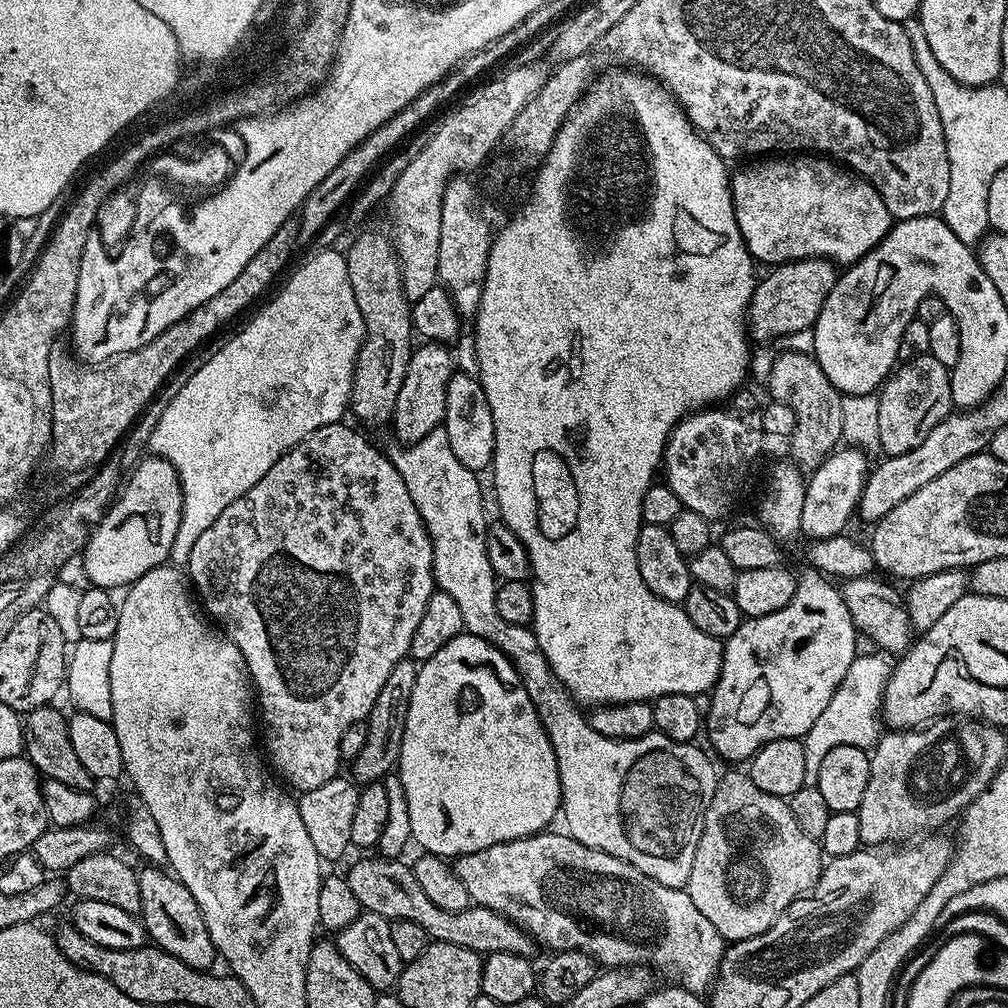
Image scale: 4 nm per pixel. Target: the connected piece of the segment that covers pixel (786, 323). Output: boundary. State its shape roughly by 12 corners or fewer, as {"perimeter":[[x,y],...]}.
{"perimeter":[[830,260],[777,264],[748,303],[753,341],[812,328],[838,277]]}

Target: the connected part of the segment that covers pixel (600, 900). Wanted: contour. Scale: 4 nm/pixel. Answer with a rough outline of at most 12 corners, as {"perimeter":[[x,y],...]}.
{"perimeter":[[545,830],[455,857],[553,953],[707,993],[726,941],[684,888]]}

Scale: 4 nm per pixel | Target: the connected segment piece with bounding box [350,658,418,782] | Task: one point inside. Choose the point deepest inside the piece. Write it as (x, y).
(386, 723)

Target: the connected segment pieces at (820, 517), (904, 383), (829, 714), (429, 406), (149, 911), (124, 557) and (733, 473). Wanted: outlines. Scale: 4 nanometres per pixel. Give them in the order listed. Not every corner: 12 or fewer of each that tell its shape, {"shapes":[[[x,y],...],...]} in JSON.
{"shapes":[[[840,446],[810,474],[800,528],[834,538],[857,515],[869,471]],[[903,361],[878,392],[885,457],[906,454],[954,408],[950,370]],[[858,654],[802,738],[805,788],[834,746],[882,735],[890,664]],[[413,351],[390,428],[401,445],[441,427],[452,356]],[[163,867],[138,872],[138,916],[155,947],[211,969],[202,910]],[[141,459],[82,555],[88,583],[116,590],[172,555],[182,486]],[[737,391],[688,413],[664,448],[681,509],[717,522],[766,443]]]}

